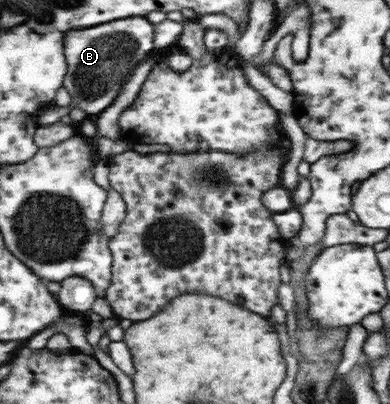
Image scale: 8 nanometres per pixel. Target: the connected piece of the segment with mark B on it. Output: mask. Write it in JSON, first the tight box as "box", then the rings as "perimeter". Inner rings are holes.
{"box":[37,16,156,126],"perimeter":[[[137,16],[129,17],[127,21],[111,21],[107,25],[70,31],[66,36],[68,72],[63,84],[69,89],[70,104],[41,113],[37,117],[38,123],[41,126],[53,125],[75,107],[82,109],[87,116],[103,113],[117,99],[123,83],[128,81],[143,59],[149,57],[151,49],[155,49],[155,29],[156,25],[146,17]]]}

